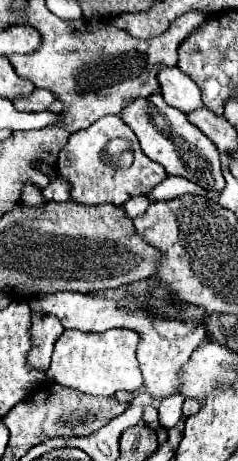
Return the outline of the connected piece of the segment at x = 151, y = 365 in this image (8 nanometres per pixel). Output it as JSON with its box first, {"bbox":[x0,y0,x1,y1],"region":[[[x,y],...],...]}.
{"bbox":[27,292,207,398],"region":[[[57,292],[57,294],[41,294],[37,298],[27,300],[31,312],[37,314],[53,314],[55,318],[59,318],[59,322],[63,324],[63,328],[71,328],[71,330],[83,330],[83,332],[105,332],[113,326],[127,326],[139,332],[141,342],[137,346],[137,358],[141,364],[141,372],[143,372],[143,380],[145,380],[145,390],[155,396],[155,398],[167,398],[171,394],[177,392],[177,374],[181,370],[181,366],[185,364],[185,360],[191,356],[191,352],[205,342],[207,332],[203,324],[181,324],[177,320],[165,320],[165,326],[161,328],[157,318],[143,310],[143,306],[139,302],[133,300],[119,300],[119,302],[111,302],[107,298],[99,298],[99,296],[91,296],[91,294],[81,294],[81,292]]]}

